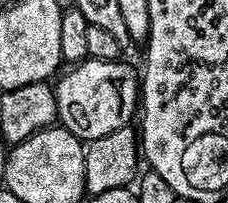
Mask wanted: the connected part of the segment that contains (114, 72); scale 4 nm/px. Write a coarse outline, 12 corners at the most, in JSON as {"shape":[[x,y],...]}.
{"shape":[[87,57],[59,75],[56,116],[85,143],[133,121],[138,74]]}

